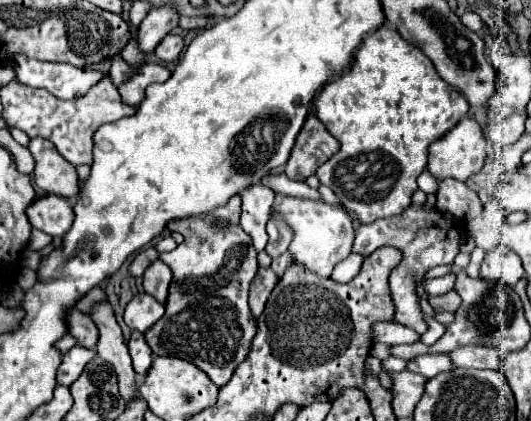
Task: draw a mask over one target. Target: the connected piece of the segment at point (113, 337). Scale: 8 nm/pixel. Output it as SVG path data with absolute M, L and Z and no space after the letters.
M102 303L94 307L92 319L100 331L100 339L98 339L98 347L96 353L100 359L108 361L118 377L118 389L120 389L120 397L130 403L138 397L138 389L136 389L136 373L128 355L128 347L122 339L122 331L120 325L114 319L114 311L110 307L110 303Z

